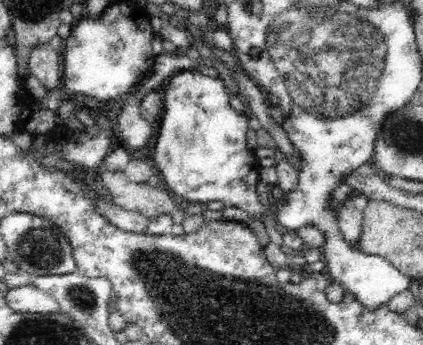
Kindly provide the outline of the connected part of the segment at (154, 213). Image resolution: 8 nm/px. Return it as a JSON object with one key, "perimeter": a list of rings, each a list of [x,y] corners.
{"perimeter":[[[102,172],[104,189],[110,193],[110,200],[125,210],[139,212],[145,218],[155,219],[163,214],[170,215],[173,222],[182,225],[185,214],[170,192],[152,188],[148,184],[132,183],[123,172]]]}

